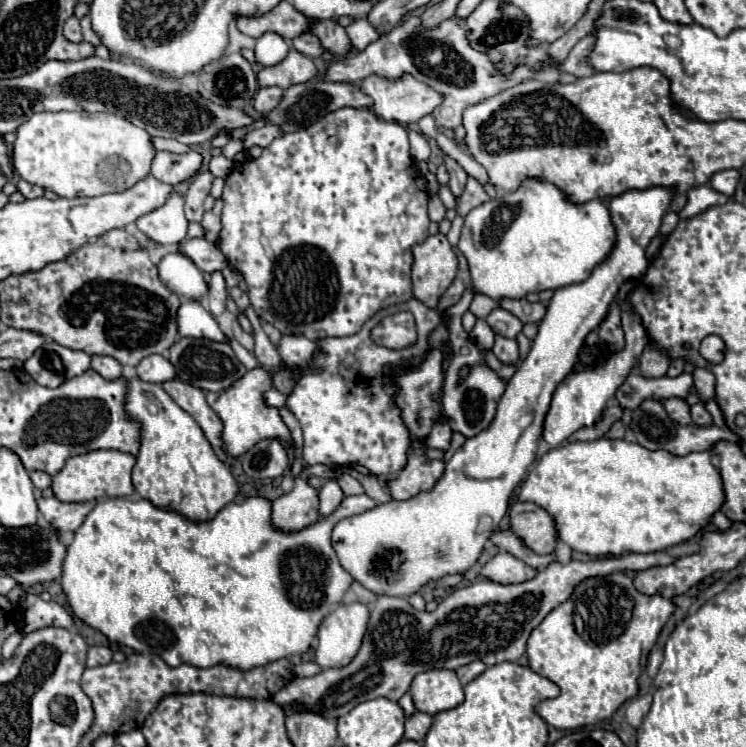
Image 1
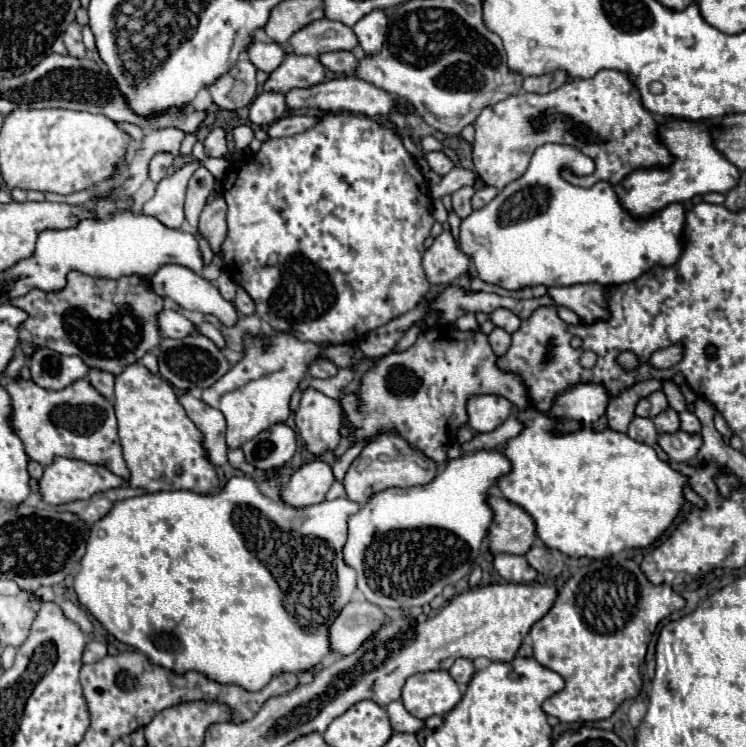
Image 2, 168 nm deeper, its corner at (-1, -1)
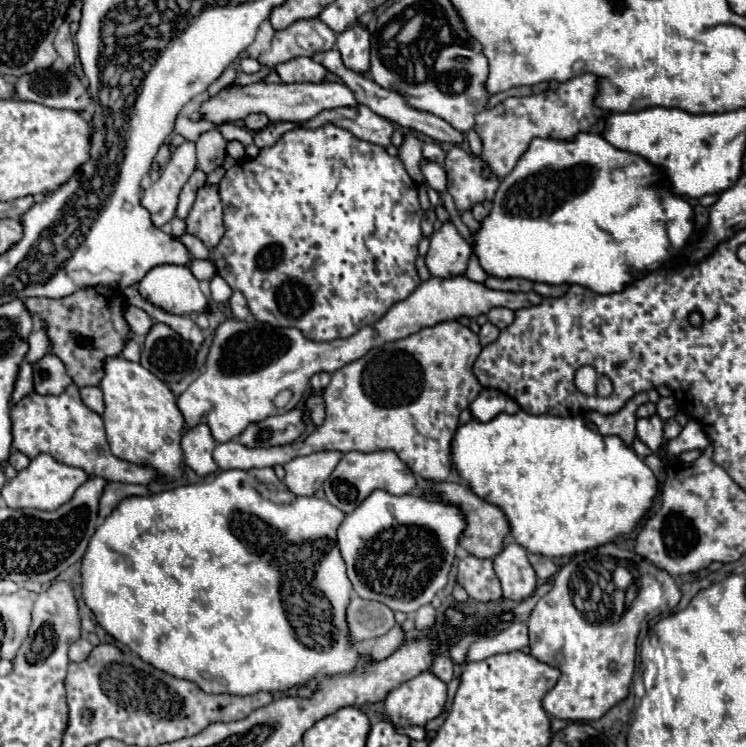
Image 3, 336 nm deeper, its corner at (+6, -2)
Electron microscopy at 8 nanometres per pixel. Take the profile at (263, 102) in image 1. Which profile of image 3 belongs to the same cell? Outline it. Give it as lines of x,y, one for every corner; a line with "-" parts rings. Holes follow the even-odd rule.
249,114
245,120
243,120
243,126
251,132
259,132
263,130
265,126
269,124
269,118
265,114

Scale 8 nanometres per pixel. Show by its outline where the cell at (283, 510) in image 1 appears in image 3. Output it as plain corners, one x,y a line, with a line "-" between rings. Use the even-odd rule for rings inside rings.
321,450
309,456
297,456
285,464
285,486
297,496
313,496
315,490
331,476
343,452

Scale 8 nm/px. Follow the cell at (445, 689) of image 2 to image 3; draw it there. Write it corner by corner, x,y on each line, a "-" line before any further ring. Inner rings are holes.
421,672
403,682
385,698
385,714
395,726
425,726
441,714
447,700
447,684
435,674

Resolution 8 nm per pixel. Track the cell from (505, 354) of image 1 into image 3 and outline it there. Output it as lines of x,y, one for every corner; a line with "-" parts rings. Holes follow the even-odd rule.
491,322
483,324
483,326
481,326
481,330
479,330
479,340
481,340
481,344
483,344
483,346
487,346
487,344
495,342
495,338
497,338
497,336
499,336
499,328
497,328
497,326
493,326

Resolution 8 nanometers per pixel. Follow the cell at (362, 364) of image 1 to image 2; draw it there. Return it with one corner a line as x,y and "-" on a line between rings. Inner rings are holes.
320,391
302,393
294,421
308,453
316,457
340,443
340,405

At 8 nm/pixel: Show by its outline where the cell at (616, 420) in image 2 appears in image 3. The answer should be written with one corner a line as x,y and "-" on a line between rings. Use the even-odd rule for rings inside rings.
647,390
647,392
641,392
637,396
633,396
617,414
599,414
599,412
589,412
585,418
589,422
593,422
599,430
601,436
619,436
623,440
625,446
631,448
633,444
633,436
635,436
635,412
641,404
647,404
647,402
657,402
659,400
659,394
657,390

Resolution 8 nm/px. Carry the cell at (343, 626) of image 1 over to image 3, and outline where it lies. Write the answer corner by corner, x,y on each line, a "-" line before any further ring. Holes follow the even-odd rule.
355,596
347,608
347,622
351,630
351,640
361,642
365,638
379,638
387,634
397,622
393,620
393,610
377,600
361,600

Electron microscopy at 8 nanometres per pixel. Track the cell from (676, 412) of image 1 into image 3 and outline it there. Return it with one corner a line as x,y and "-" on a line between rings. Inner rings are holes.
657,414
637,420
637,438
653,452
659,452
663,448
663,420

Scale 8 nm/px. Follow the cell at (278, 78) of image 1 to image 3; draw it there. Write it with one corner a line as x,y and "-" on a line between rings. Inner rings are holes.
297,58
285,64
279,64
275,72
281,76
281,82
323,82
327,68
311,58

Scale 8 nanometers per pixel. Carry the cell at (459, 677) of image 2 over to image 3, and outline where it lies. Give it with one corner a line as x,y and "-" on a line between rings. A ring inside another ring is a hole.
437,656
437,658
433,658
429,670
437,678
441,678
443,682
451,682
453,680
453,662
451,662
449,656

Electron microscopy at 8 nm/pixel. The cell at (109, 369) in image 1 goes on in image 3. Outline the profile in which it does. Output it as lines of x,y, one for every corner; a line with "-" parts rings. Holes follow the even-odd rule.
85,386
85,388
81,388
81,400
93,412
103,414
103,394
101,394
101,390
97,386

